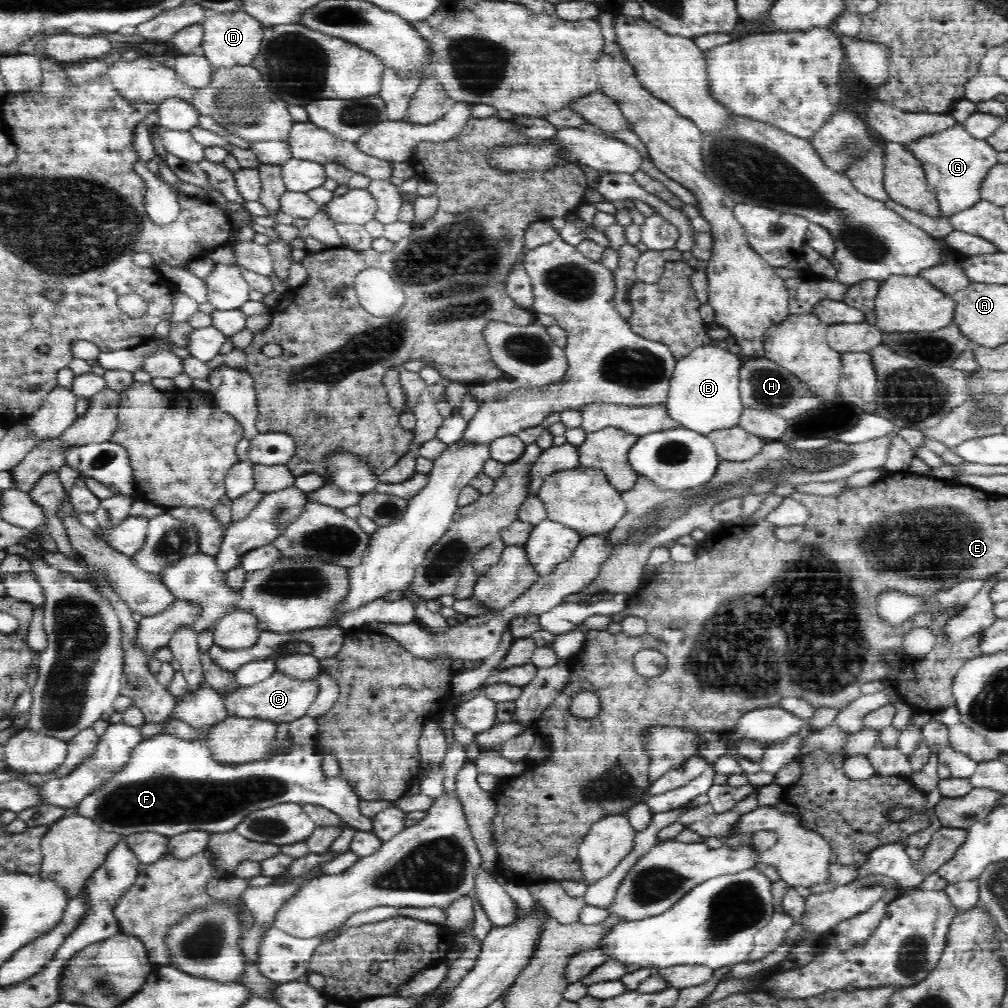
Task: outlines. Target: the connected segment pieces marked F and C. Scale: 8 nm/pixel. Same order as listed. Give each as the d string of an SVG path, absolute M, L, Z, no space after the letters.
M161 733L150 738L143 738L140 744L136 746L135 753L132 754L131 762L127 765L127 768L121 771L110 783L104 785L102 789L92 794L91 797L86 797L80 801L80 804L75 807L76 813L84 818L95 820L96 824L99 824L104 831L112 831L113 833L121 834L123 837L142 832L160 833L166 837L176 837L182 833L191 833L192 830L200 830L202 833L210 834L235 831L256 810L277 806L284 802L294 802L300 806L311 803L312 805L324 806L324 808L328 808L332 813L338 814L344 825L354 827L357 831L372 833L373 821L360 813L361 799L357 797L357 794L354 793L352 787L348 786L346 781L342 781L340 775L338 777L332 776L332 778L327 778L322 771L322 761L323 758L316 752L316 747L304 746L290 748L287 752L279 752L279 754L272 756L272 758L268 757L264 761L248 762L246 765L240 766L226 766L213 761L208 746L199 744L199 742L190 742L172 734Z
M277 670L270 678L254 686L236 688L232 694L225 696L224 704L230 717L257 718L257 720L268 720L273 724L280 724L306 716L310 704L316 700L316 694L318 694L318 683L315 680L296 680Z

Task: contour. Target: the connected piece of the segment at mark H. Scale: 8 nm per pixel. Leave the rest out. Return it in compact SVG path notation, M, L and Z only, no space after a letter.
M766 357L752 358L741 366L739 395L745 409L768 410L786 421L806 417L807 411L818 409L822 403L796 375Z

